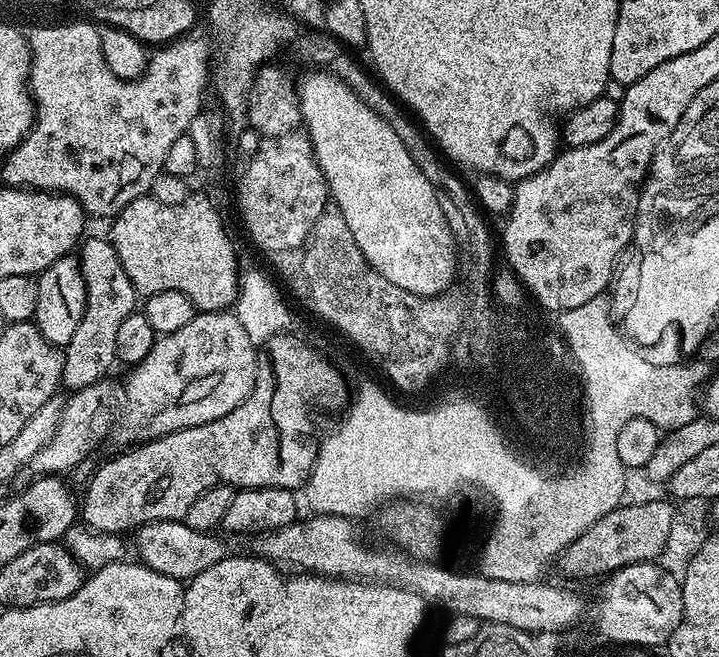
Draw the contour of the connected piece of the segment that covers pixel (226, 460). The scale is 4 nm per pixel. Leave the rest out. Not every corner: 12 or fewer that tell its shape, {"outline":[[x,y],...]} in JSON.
{"outline":[[254,404],[129,447],[82,520],[127,534],[215,484],[256,488]]}

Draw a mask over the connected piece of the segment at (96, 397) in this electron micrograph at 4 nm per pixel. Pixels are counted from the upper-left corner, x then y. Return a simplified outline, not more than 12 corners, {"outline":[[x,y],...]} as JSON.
{"outline":[[103,387],[67,397],[33,477],[76,468],[109,435]]}

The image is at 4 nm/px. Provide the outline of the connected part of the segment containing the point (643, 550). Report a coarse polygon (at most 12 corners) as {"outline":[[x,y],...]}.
{"outline":[[661,498],[598,518],[562,554],[565,574],[604,578],[655,561],[675,510]]}

